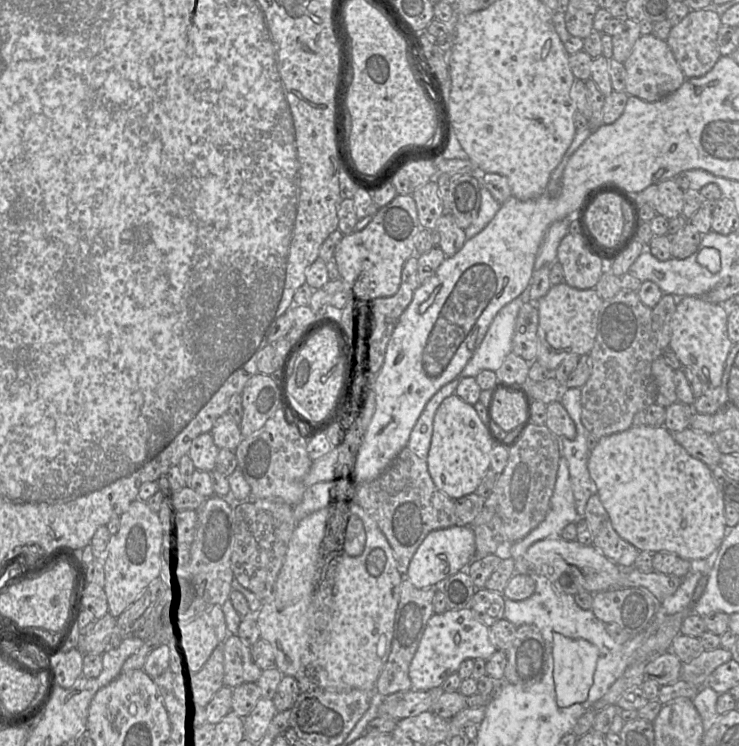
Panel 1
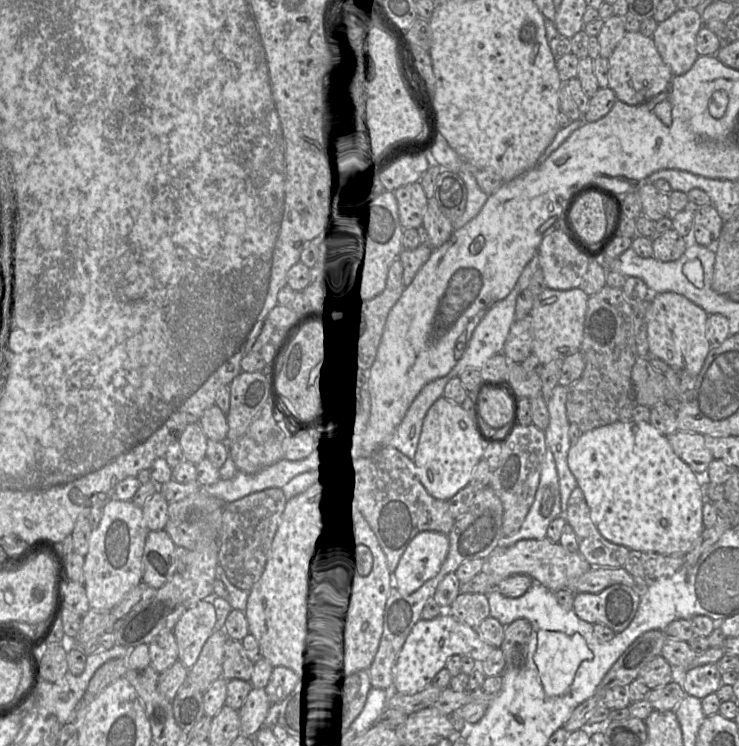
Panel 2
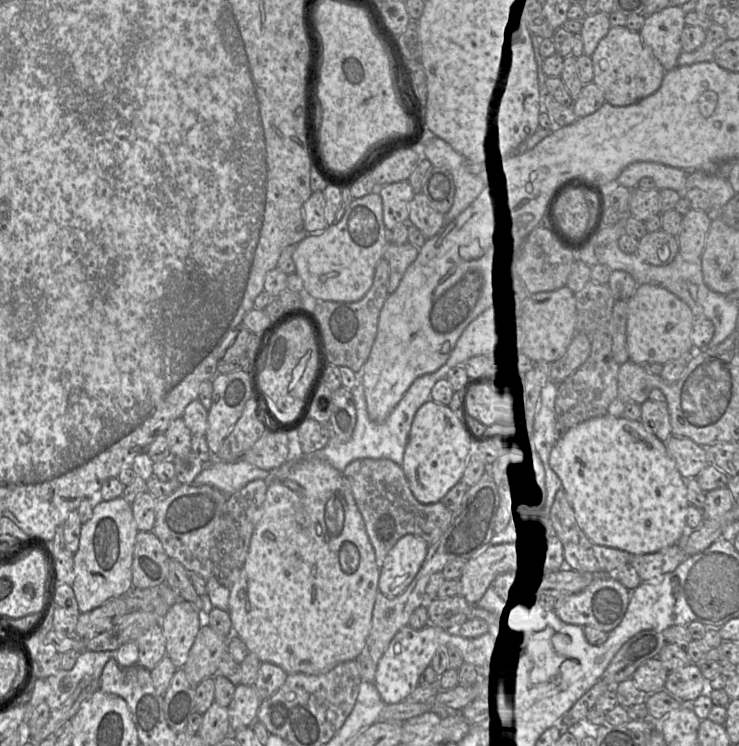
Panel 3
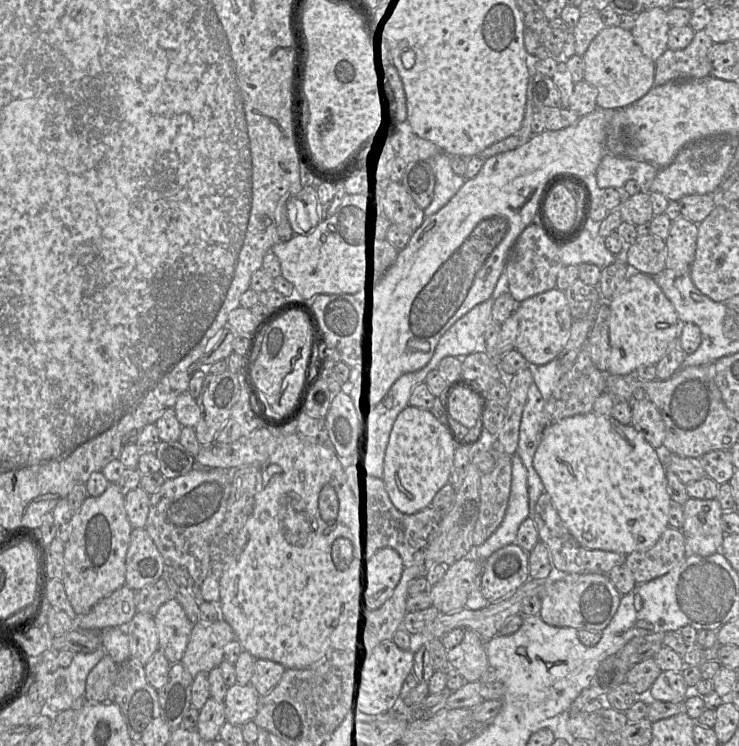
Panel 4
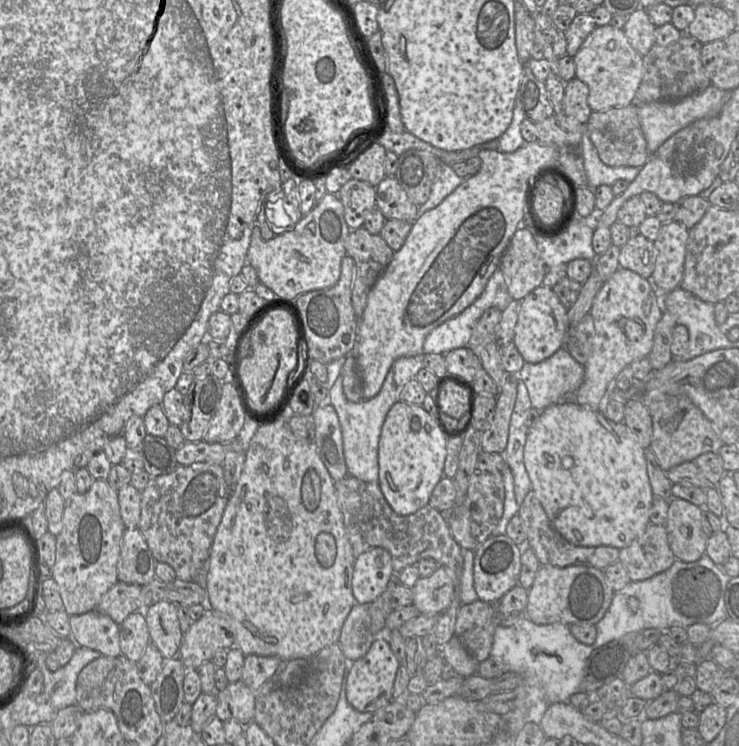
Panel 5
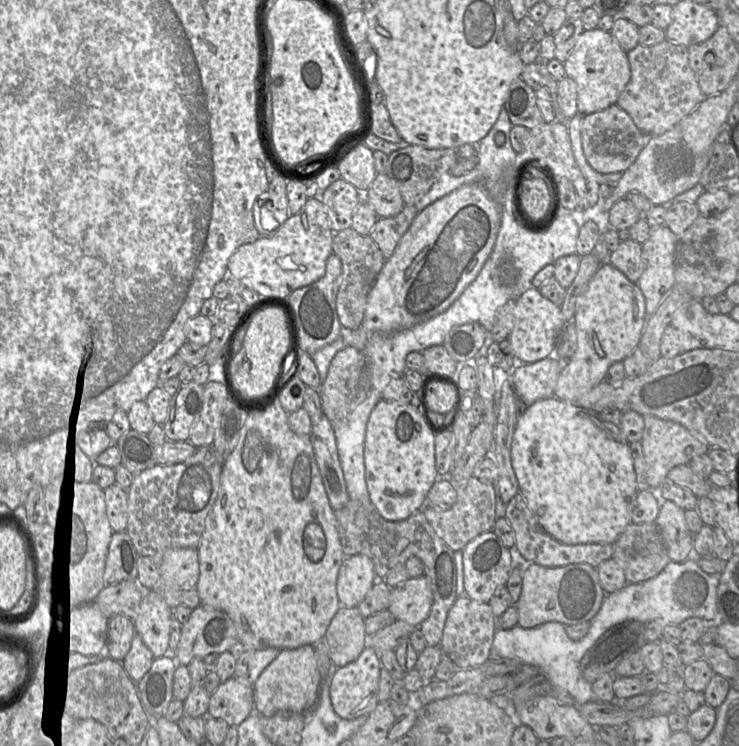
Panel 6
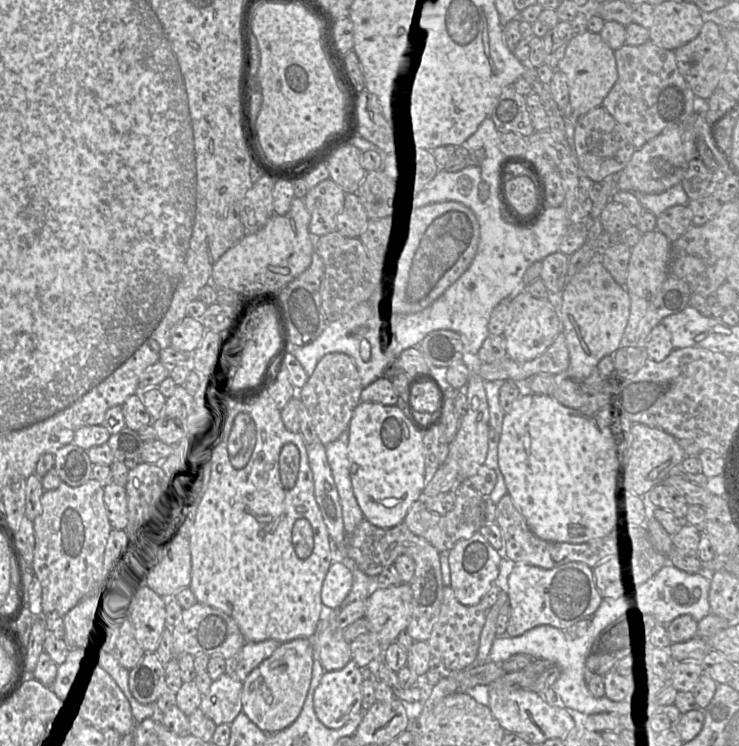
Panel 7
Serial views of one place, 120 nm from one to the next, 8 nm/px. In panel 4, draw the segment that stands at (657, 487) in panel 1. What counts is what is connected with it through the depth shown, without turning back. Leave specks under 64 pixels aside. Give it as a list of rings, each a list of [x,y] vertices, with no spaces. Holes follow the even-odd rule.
[[[591,411],[550,423],[543,431],[532,463],[564,525],[584,548],[625,555],[644,551],[669,527],[671,498],[662,452],[650,446],[631,425],[623,425],[610,415]]]

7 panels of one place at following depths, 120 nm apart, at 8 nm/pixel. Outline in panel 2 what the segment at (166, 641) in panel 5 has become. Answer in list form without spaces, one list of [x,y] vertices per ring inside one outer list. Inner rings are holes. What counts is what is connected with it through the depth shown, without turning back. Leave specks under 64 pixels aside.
[[[211,599],[201,600],[178,620],[172,632],[178,646],[178,661],[190,669],[216,630],[216,609]]]

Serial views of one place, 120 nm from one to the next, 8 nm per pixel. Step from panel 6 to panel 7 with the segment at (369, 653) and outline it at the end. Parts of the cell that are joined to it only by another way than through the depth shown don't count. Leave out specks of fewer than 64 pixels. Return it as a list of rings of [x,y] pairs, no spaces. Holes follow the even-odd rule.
[[[350,660],[340,670],[325,671],[313,696],[319,721],[330,729],[338,729],[362,711],[361,668]]]

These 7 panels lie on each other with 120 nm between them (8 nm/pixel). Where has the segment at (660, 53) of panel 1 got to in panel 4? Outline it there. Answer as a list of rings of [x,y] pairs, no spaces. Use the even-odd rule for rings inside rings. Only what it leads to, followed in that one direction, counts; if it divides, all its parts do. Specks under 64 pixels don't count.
[[[605,27],[582,56],[584,81],[597,89],[596,104],[601,109],[628,107],[654,87],[655,65],[636,44],[632,33],[620,27]]]

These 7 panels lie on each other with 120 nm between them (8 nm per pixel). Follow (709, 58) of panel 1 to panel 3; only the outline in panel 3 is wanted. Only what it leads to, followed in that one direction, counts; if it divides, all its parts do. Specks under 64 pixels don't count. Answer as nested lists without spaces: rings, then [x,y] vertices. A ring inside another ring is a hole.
[[[668,6],[647,16],[639,34],[666,71],[678,65],[682,51],[681,34],[686,27],[681,6]]]

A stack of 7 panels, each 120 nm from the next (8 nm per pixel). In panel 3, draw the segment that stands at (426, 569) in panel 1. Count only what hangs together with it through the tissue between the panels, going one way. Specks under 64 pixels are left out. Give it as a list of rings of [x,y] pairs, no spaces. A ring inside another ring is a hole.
[[[407,534],[400,538],[380,568],[379,592],[387,598],[402,594],[418,574],[429,546],[417,535]]]

